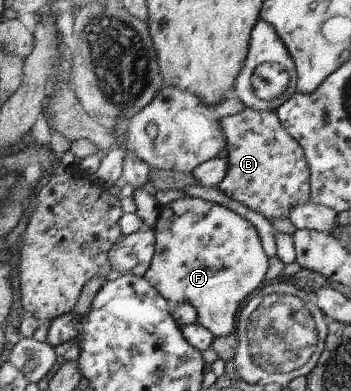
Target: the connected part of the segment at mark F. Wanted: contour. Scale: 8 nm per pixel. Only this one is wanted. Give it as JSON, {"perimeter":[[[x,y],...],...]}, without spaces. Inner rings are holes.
{"perimeter":[[[184,198],[173,200],[173,203],[195,203],[195,209],[187,209],[179,215],[179,211],[173,211],[171,207],[161,209],[159,221],[153,227],[156,234],[155,257],[149,266],[145,279],[149,280],[153,287],[157,288],[165,299],[175,305],[179,302],[189,302],[197,310],[197,322],[206,327],[214,337],[224,338],[235,332],[235,317],[241,307],[241,303],[254,293],[255,289],[263,283],[267,273],[267,254],[261,247],[261,239],[250,221],[239,217],[225,206],[203,199],[192,198],[185,201]]]}

